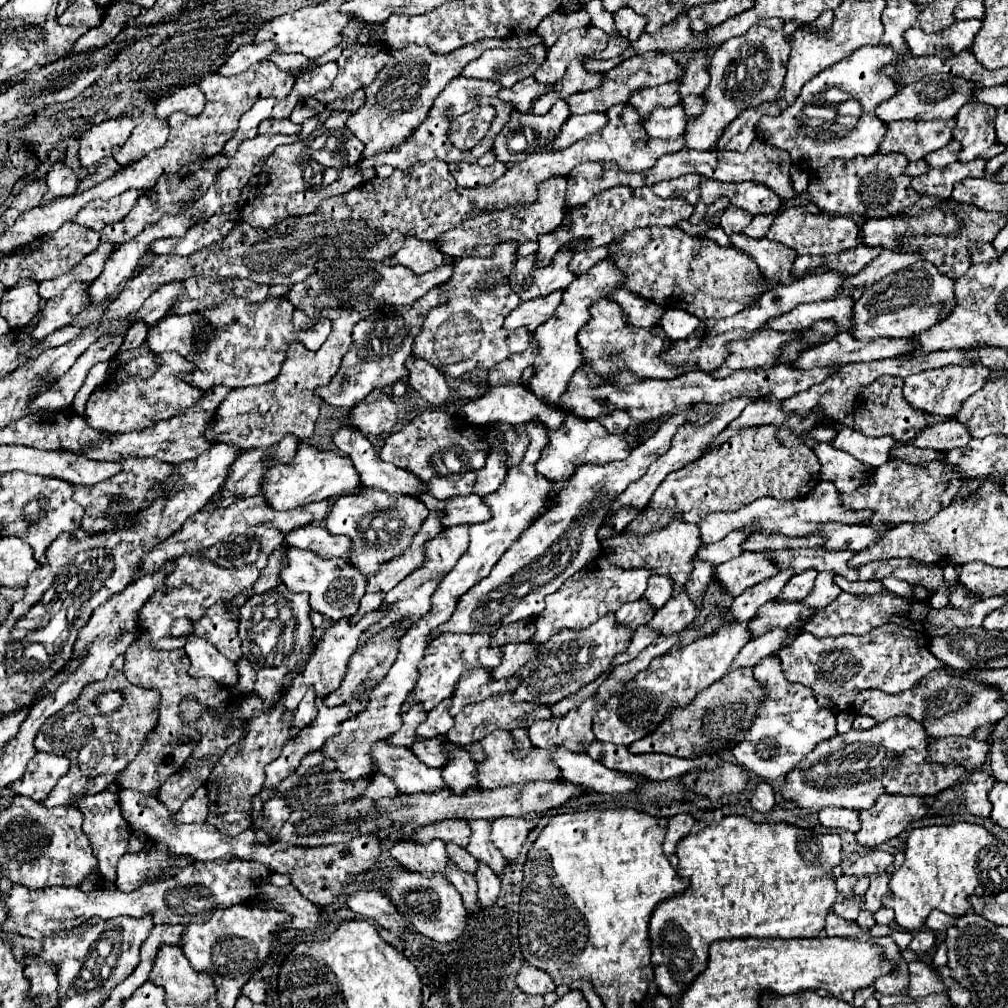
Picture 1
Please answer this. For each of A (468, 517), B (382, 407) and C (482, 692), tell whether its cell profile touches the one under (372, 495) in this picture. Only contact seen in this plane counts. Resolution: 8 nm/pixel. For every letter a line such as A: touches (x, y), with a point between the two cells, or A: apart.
A: touches (423, 504)
B: apart
C: apart

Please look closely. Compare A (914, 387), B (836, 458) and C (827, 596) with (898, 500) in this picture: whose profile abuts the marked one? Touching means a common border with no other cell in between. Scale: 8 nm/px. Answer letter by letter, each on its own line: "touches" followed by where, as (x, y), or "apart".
A: apart
B: touches (859, 484)
C: apart

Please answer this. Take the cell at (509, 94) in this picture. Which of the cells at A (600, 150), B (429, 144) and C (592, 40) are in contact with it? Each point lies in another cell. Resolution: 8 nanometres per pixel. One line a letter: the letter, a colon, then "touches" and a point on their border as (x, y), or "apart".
A: apart
B: touches (504, 100)
C: touches (541, 82)

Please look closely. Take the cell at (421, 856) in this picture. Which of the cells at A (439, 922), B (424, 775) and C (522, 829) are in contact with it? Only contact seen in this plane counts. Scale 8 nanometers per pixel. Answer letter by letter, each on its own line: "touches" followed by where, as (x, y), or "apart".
A: touches (423, 873)
B: apart
C: apart

